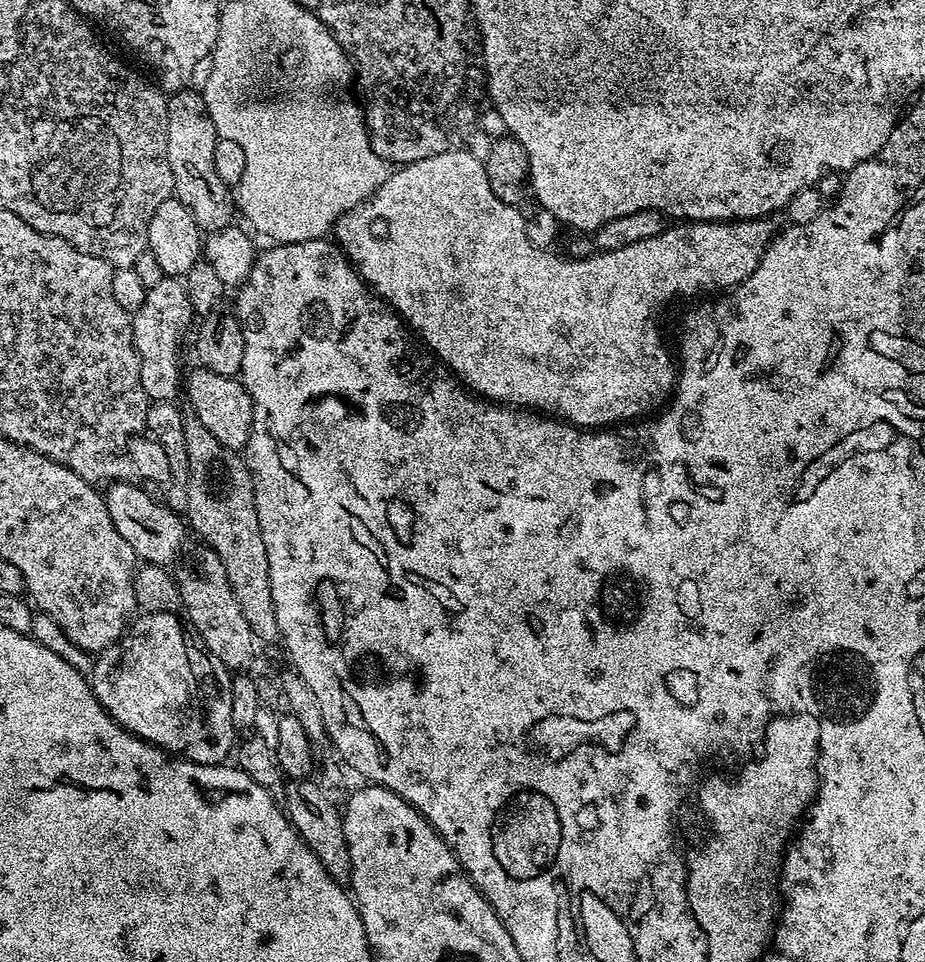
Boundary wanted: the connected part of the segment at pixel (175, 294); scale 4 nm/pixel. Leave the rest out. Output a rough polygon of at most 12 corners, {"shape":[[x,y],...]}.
{"shape":[[165,278],[131,313],[142,390],[182,392],[180,316],[194,320],[184,281]]}

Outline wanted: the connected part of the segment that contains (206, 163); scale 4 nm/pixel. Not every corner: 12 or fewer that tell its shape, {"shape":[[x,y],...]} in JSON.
{"shape":[[199,91],[168,96],[174,196],[201,233],[238,212]]}

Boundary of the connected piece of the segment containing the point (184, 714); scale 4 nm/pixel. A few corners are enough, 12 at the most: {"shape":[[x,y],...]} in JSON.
{"shape":[[177,613],[95,657],[132,736],[196,764],[234,752],[233,673]]}

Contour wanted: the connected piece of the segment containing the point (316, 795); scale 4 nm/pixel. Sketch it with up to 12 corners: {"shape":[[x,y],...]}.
{"shape":[[289,779],[282,807],[326,874],[347,885],[341,809],[311,779]]}

